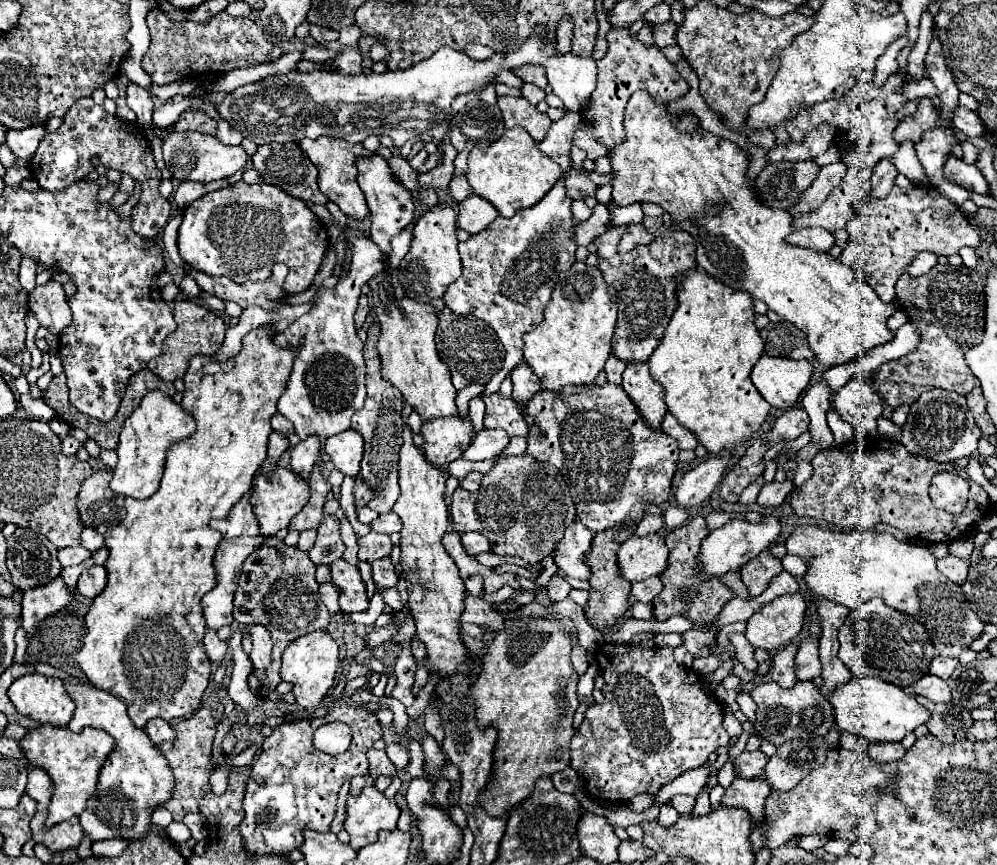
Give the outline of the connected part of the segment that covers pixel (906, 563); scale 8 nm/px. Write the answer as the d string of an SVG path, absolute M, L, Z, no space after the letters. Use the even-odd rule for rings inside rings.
M808 525L798 527L792 533L786 541L786 549L806 561L808 573L804 575L804 581L808 589L822 599L842 603L854 611L868 599L880 597L888 607L912 615L920 625L930 629L952 625L950 629L956 629L956 647L948 647L946 655L940 657L958 657L962 649L970 647L972 641L980 637L980 617L970 609L962 589L952 585L936 569L936 557L926 547L902 543L888 533L832 531Z

